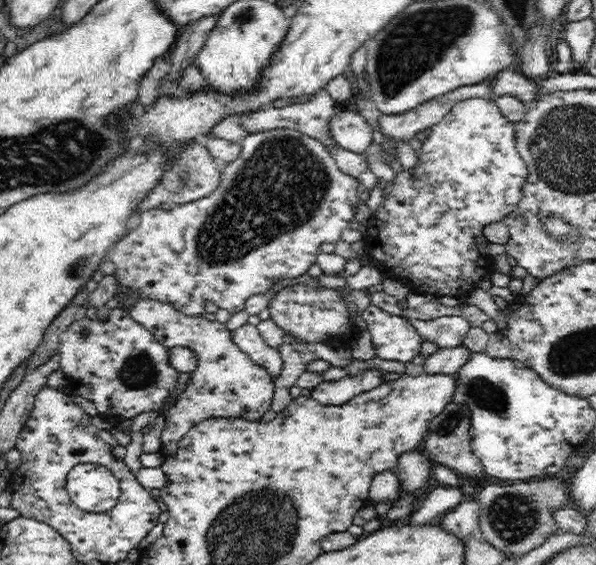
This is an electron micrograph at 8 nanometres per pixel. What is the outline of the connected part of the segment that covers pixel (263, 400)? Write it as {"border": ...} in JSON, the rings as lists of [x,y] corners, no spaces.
{"border":[[[145,301],[131,311],[131,320],[140,323],[153,333],[154,338],[167,349],[188,347],[197,356],[195,371],[190,383],[174,404],[161,412],[165,416],[165,427],[161,433],[160,452],[162,457],[177,453],[179,441],[190,429],[201,421],[213,417],[241,417],[261,420],[269,411],[274,395],[274,377],[257,365],[240,346],[233,341],[232,331],[226,324],[210,321],[200,314],[185,314],[176,309],[174,303]]]}

